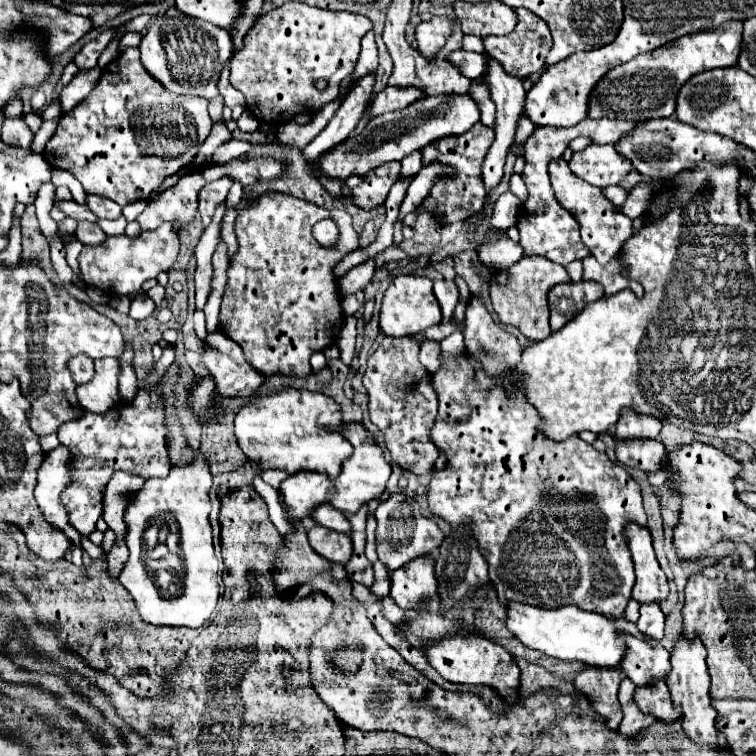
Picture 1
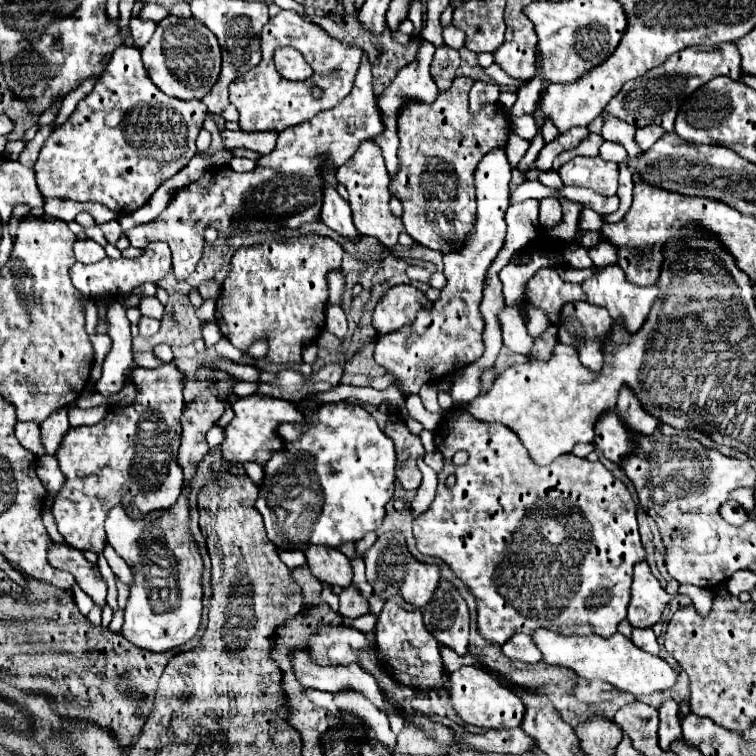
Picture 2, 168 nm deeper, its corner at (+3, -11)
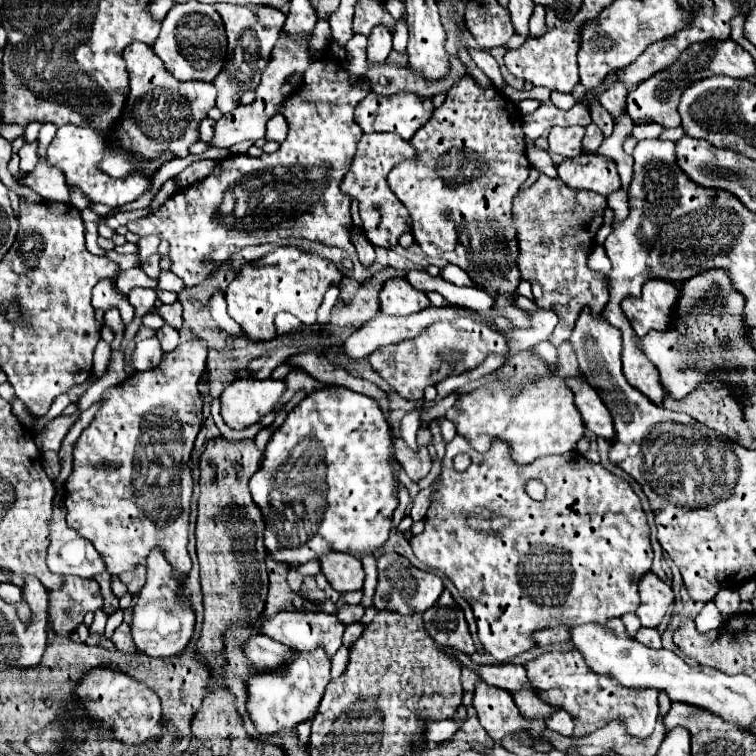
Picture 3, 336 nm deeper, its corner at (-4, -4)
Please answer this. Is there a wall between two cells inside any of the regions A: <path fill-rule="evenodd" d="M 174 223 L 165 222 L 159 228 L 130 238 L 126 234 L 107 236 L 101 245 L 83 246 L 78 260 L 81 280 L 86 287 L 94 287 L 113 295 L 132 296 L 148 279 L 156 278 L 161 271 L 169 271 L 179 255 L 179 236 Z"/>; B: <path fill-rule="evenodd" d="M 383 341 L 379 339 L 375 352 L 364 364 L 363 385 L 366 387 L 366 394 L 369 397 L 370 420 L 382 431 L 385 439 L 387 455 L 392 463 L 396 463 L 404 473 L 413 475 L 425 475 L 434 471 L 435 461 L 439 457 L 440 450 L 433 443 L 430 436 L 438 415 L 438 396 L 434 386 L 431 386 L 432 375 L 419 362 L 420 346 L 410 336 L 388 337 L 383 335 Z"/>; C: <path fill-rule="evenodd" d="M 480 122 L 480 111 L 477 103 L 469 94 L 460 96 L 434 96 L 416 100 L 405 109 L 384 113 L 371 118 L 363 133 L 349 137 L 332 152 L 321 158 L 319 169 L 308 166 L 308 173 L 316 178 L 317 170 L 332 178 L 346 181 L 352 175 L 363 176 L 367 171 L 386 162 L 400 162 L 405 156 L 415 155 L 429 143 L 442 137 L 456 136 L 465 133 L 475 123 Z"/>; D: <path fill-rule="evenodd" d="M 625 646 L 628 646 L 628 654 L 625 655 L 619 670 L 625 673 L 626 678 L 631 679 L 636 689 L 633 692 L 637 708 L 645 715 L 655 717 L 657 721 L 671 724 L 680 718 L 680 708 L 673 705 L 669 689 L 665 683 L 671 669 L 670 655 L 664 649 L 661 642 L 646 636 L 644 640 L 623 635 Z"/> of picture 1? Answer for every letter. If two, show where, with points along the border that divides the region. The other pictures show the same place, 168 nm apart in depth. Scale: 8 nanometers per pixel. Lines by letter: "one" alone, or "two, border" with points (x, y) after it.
A: one
B: one
C: one
D: two, border (664, 683), (658, 682), (646, 686), (636, 686)

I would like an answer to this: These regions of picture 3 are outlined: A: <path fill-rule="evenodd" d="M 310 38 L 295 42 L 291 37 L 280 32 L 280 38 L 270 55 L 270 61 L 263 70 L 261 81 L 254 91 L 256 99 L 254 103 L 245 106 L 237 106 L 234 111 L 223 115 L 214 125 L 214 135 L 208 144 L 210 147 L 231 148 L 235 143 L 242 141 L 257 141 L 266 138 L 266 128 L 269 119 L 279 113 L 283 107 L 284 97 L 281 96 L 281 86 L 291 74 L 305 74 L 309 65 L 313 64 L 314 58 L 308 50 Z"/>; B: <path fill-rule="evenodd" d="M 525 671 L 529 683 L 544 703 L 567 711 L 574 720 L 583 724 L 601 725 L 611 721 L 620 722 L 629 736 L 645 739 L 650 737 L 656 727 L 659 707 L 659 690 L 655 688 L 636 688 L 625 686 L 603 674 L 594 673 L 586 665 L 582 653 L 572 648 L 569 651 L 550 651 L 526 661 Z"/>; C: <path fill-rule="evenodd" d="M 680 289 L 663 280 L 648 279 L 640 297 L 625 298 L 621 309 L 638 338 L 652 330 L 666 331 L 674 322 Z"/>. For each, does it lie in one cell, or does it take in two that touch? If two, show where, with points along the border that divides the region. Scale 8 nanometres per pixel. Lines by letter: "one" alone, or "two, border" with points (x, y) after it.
A: one
B: one
C: one

